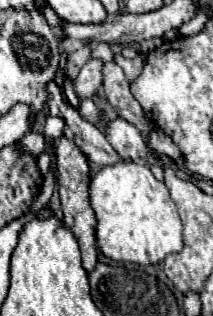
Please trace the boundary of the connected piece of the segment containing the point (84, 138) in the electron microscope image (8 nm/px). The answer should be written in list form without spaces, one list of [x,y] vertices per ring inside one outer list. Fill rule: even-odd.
[[[56,82],[48,84],[48,110],[52,116],[60,116],[66,126],[64,126],[64,136],[72,138],[78,148],[88,156],[94,168],[104,168],[112,166],[118,162],[124,162],[120,154],[108,144],[106,136],[88,120],[84,120],[78,110],[74,110],[62,96],[62,90]]]

